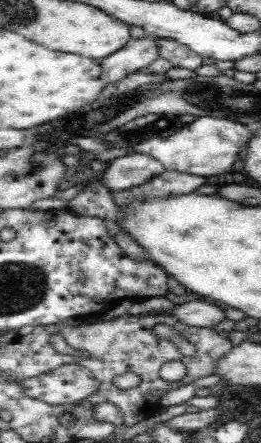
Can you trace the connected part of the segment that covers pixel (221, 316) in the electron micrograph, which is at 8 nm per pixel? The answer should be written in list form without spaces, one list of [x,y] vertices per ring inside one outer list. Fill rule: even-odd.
[[[192,300],[176,305],[166,314],[188,326],[211,328],[226,319],[226,312],[212,303]]]

